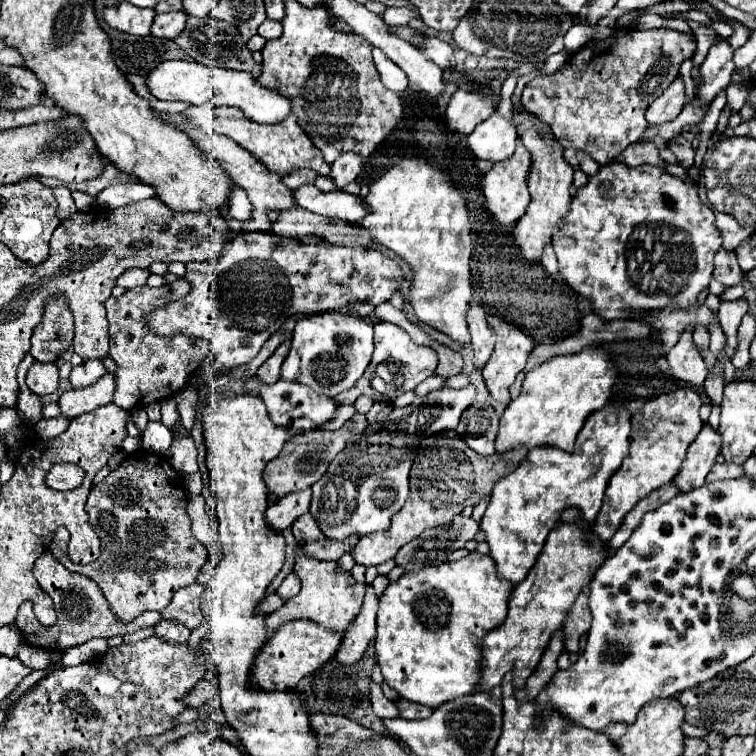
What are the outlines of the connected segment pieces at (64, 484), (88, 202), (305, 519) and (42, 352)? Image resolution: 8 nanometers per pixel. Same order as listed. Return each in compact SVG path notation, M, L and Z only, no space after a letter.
M57 463L45 475L45 485L55 491L69 491L83 483L85 471L75 463Z
M81 191L73 193L73 199L75 199L75 205L77 205L77 209L79 209L79 211L91 209L91 207L95 205L95 199L93 199L93 197L89 197L87 193L81 193Z
M307 513L307 515L301 515L301 517L293 523L291 531L293 531L293 535L295 535L295 539L297 539L299 543L319 541L319 539L323 537L323 533L319 531L317 523L313 521L313 517L309 517L309 513Z
M63 295L45 301L43 319L33 329L31 355L39 363L53 363L73 343L73 315Z

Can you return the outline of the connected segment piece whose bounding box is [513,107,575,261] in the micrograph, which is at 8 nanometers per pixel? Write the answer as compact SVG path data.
M515 107L513 123L517 125L517 131L519 131L519 137L525 145L525 149L531 153L531 171L527 177L531 203L527 207L527 213L513 227L513 237L515 237L515 245L521 249L521 253L527 261L539 261L543 247L559 231L559 221L567 215L567 209L571 205L571 183L573 183L575 171L563 159L563 147L559 143L555 143L553 147L549 147L545 143L541 131L539 131L539 125L533 121L531 113Z

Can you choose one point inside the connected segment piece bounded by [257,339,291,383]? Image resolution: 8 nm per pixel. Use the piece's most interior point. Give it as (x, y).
(270, 372)

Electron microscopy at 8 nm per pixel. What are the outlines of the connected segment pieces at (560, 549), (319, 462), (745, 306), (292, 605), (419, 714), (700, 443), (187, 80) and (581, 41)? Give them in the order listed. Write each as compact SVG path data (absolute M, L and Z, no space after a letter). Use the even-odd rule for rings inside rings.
M559 523L547 535L547 541L535 565L531 567L527 577L517 585L517 589L513 589L505 623L489 631L481 645L481 691L501 685L507 673L513 673L513 687L525 687L525 681L535 671L543 651L549 645L553 631L561 627L569 607L589 585L595 569L603 561L605 543L601 543L595 535L591 535L591 543L585 543L585 533L577 525Z
M357 413L353 419L349 419L341 429L335 429L335 431L323 431L323 429L317 429L317 431L307 431L307 433L301 433L297 435L293 441L291 441L291 453L289 455L279 455L277 459L269 461L267 467L265 467L265 473L263 473L263 481L267 485L267 491L269 491L269 497L273 499L281 499L281 497L287 497L289 493L295 493L295 491L303 491L307 487L311 487L313 483L317 483L323 473L327 471L329 463L333 461L333 457L345 449L345 443L357 435L357 433L363 433L365 429L369 427L367 423L367 417Z
M737 299L737 301L723 301L719 307L719 321L725 333L725 357L733 357L735 353L735 341L737 341L737 327L743 319L743 315L749 311L749 303L745 299Z
M301 545L297 547L297 557L295 557L295 573L301 579L301 591L289 599L281 609L275 613L267 615L267 625L269 633L275 633L281 625L295 621L295 619L309 619L317 621L319 625L325 625L327 629L335 633L345 633L351 621L355 621L357 613L361 611L361 601L365 597L365 583L359 583L351 577L351 573L339 571L337 563L333 561L317 561L311 557L305 557L301 553Z
M399 699L397 707L403 719L427 719L433 713L429 707L419 705L419 703L409 703L407 699Z
M705 425L697 435L697 439L687 449L681 473L677 473L677 479L671 481L679 487L679 493L687 493L689 489L697 489L705 483L705 477L711 471L715 457L719 455L719 449L721 449L721 435L709 425Z
M163 61L147 75L147 89L153 97L163 101L183 101L187 105L201 105L211 101L215 105L233 105L239 107L245 117L257 123L277 123L291 111L291 103L283 95L261 87L251 73L213 69L189 61Z
M575 23L569 29L569 35L565 37L565 51L567 53L575 53L579 47L587 45L591 41L591 33L593 33L593 25L581 25Z

